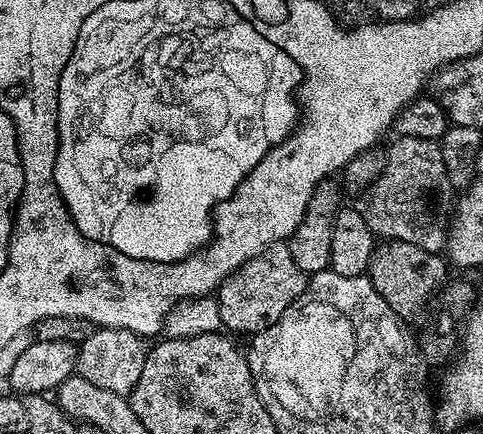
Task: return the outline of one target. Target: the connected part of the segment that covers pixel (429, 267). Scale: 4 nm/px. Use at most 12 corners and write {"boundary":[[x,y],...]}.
{"boundary":[[383,240],[368,276],[403,319],[448,280],[448,261]]}

